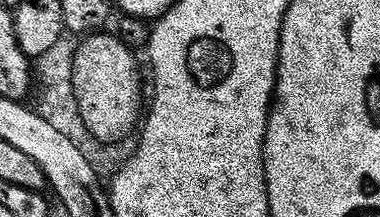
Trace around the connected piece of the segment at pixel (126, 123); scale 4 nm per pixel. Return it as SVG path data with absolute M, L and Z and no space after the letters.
M95 32L84 37L75 49L72 60L70 90L75 94L81 120L92 137L111 140L127 134L141 111L135 106L135 74L131 60L132 48L107 32Z

